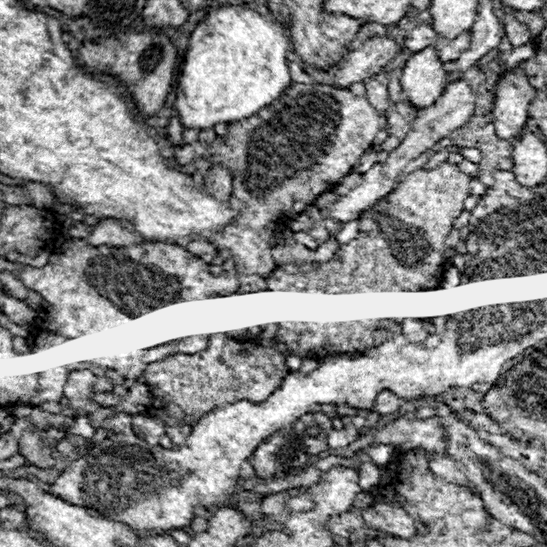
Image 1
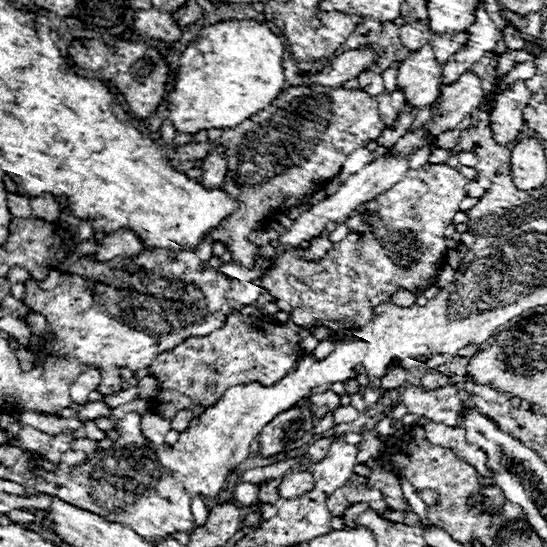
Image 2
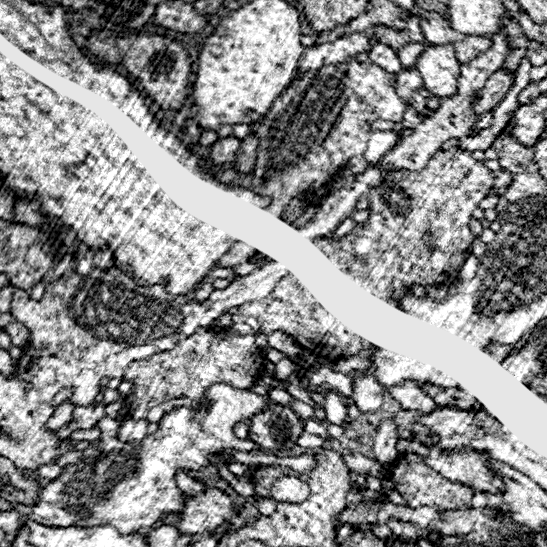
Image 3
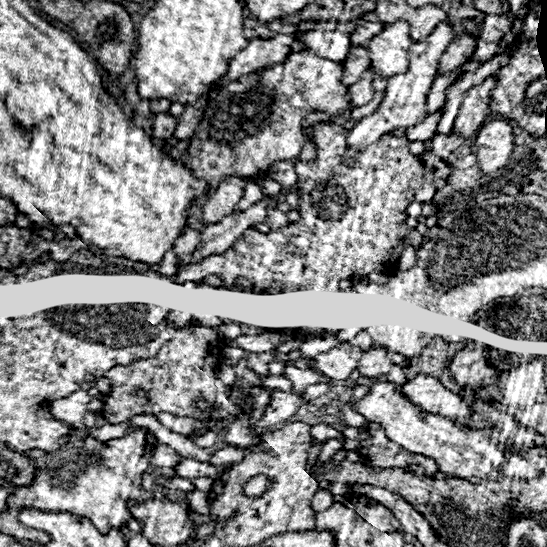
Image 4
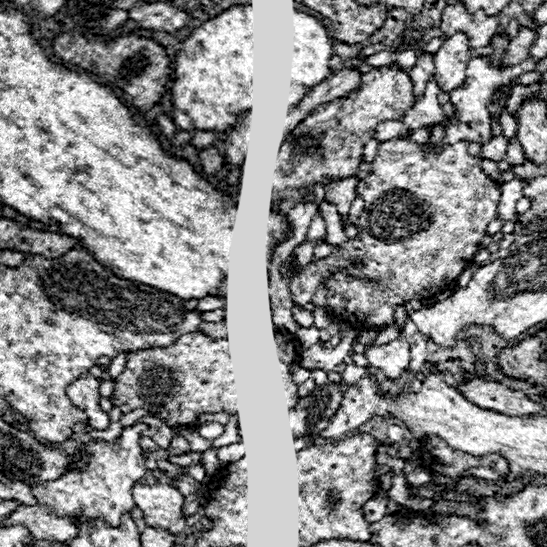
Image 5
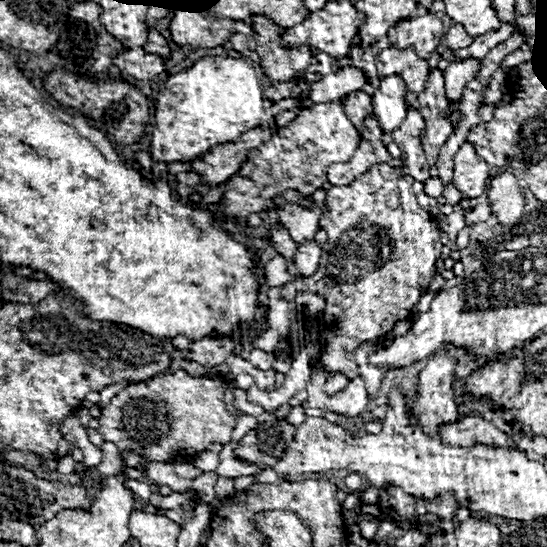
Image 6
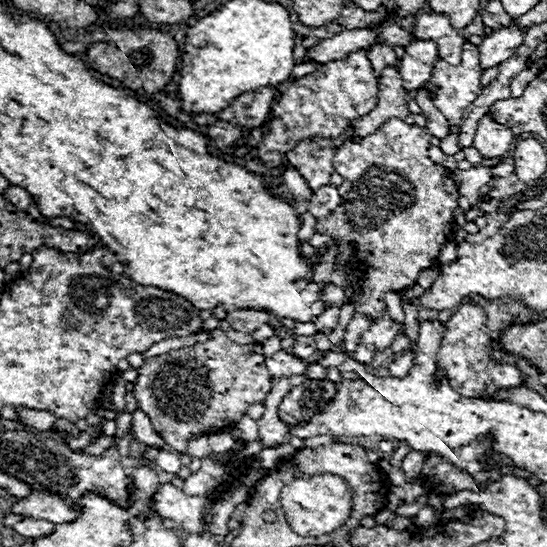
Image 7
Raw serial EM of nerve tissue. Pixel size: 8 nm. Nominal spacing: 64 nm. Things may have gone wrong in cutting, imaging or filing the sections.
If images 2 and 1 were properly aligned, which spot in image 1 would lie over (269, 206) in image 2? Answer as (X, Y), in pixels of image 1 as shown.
(278, 210)

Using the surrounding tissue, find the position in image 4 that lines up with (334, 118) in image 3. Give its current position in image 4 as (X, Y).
(271, 117)

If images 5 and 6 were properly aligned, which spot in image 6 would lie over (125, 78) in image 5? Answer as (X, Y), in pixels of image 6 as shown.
(109, 123)

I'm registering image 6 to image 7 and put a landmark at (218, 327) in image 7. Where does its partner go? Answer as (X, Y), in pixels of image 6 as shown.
(178, 361)

